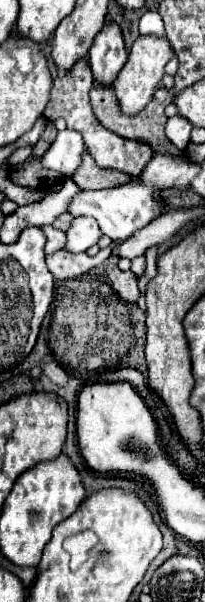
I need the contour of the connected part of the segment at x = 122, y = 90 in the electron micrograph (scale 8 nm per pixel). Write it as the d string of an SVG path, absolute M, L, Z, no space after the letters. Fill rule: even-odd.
M140 36L134 42L134 46L128 54L128 62L124 64L124 68L120 70L120 74L112 82L112 88L114 88L114 94L118 98L118 106L120 106L122 114L136 116L148 106L148 102L154 96L156 86L160 84L160 80L164 76L164 66L172 56L174 56L174 50L170 48L170 42L166 38L160 40L156 36Z

